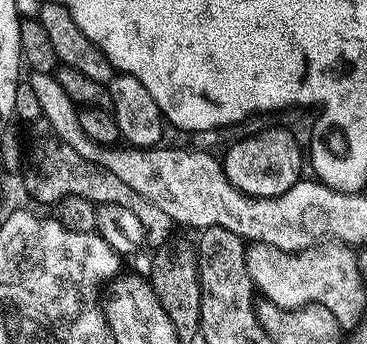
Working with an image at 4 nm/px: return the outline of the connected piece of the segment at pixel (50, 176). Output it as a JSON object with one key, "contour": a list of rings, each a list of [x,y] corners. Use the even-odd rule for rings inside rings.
{"contour":[[[51,142],[52,144],[36,144],[32,148],[32,153],[27,153],[26,163],[23,165],[24,188],[40,204],[55,206],[64,199],[65,196],[77,196],[86,198],[91,204],[103,205],[113,204],[114,206],[124,206],[132,210],[138,216],[144,227],[144,235],[147,243],[152,246],[164,244],[173,235],[174,221],[154,202],[142,198],[138,190],[130,190],[118,174],[82,158],[82,154],[73,152],[72,147],[63,142]]]}

